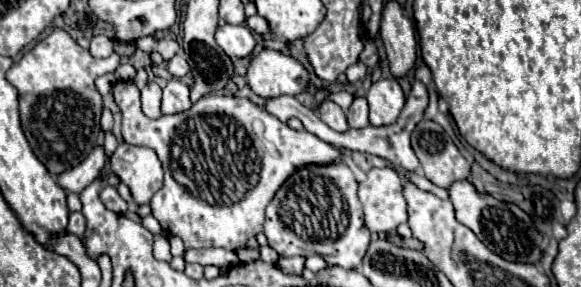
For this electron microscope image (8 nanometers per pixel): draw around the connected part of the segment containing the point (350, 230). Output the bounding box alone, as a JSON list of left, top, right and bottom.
[264,163,370,269]

